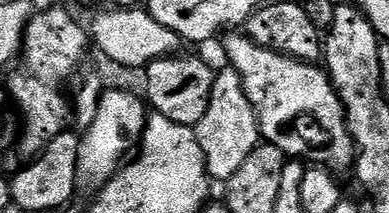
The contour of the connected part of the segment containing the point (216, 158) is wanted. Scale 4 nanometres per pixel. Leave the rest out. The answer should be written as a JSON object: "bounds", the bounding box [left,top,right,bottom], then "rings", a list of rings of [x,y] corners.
{"bounds":[196,66,260,182],"rings":[[[229,66],[223,68],[223,72],[215,75],[208,110],[196,126],[200,150],[204,150],[206,170],[214,182],[230,180],[232,174],[244,166],[248,154],[252,154],[260,143],[258,115],[254,112],[252,102],[248,102],[248,94],[244,94],[240,74]]]}

